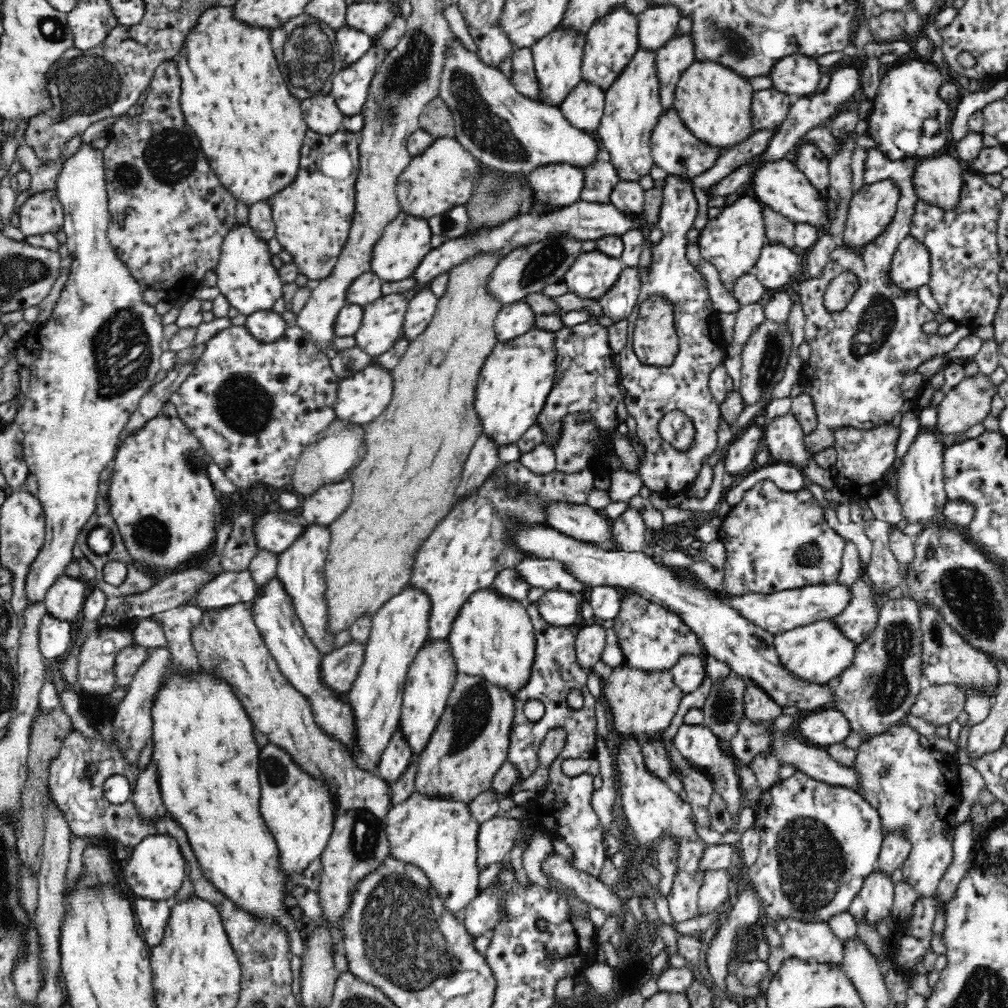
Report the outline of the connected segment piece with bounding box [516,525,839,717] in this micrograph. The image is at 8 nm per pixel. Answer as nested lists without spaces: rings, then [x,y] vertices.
[[[538,525],[530,526],[530,529],[522,526],[517,530],[516,539],[518,546],[528,551],[532,557],[562,559],[570,571],[580,581],[588,583],[590,588],[603,584],[630,588],[647,601],[654,601],[675,612],[698,635],[705,655],[724,662],[731,674],[754,683],[781,708],[796,708],[801,717],[829,709],[838,710],[837,696],[829,683],[809,682],[795,676],[784,666],[775,650],[772,633],[752,624],[733,608],[722,604],[707,590],[702,589],[698,582],[675,577],[668,566],[657,564],[642,550],[602,550],[591,542],[576,541],[559,530]]]

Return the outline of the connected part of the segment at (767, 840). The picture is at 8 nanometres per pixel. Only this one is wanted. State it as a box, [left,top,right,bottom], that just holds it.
[747,769,885,922]

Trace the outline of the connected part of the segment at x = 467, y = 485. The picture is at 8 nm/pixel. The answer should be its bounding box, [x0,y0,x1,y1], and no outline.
[456,431,501,499]

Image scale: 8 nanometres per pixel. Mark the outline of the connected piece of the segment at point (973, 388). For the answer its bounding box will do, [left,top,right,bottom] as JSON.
[936,371,998,434]

